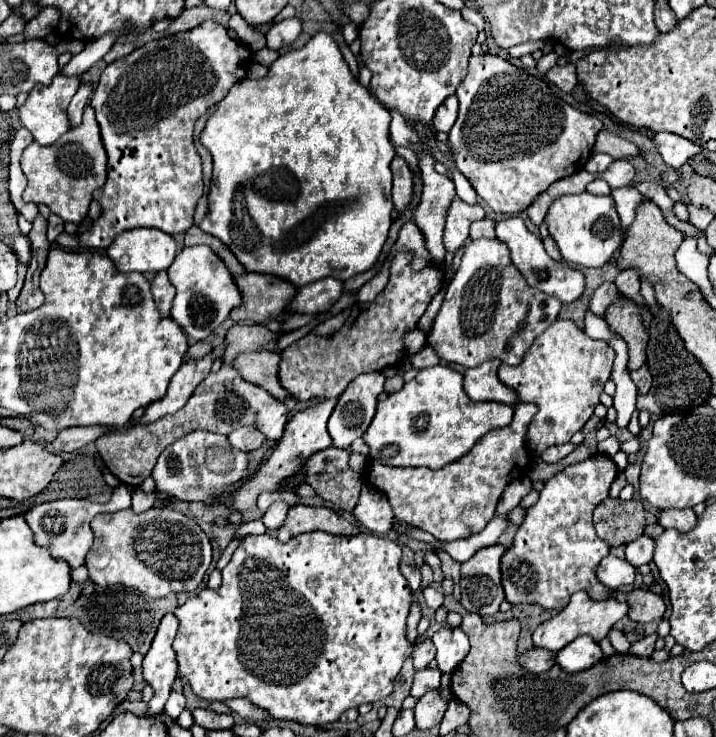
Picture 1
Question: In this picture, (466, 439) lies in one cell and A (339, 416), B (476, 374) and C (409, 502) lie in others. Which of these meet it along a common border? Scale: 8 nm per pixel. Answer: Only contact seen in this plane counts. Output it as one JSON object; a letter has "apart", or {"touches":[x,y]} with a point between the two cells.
{"A":{"touches":[371,419]},"B":{"touches":[482,400]},"C":{"touches":[450,462]}}

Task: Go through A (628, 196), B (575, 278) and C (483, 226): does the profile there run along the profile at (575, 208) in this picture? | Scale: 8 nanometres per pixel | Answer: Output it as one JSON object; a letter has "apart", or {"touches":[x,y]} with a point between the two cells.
{"A":{"touches":[616,211]},"B":{"touches":[569,264]},"C":"apart"}

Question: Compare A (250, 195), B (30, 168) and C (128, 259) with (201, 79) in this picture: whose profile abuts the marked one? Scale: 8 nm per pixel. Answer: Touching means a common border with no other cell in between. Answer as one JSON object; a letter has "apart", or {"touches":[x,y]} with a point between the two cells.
{"A":{"touches":[229,90]},"B":{"touches":[103,146]},"C":{"touches":[138,228]}}

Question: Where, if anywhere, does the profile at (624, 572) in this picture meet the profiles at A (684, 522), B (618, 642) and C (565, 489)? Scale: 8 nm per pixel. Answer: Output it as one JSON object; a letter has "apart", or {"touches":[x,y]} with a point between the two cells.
{"A":"apart","B":"apart","C":{"touches":[597,577]}}

